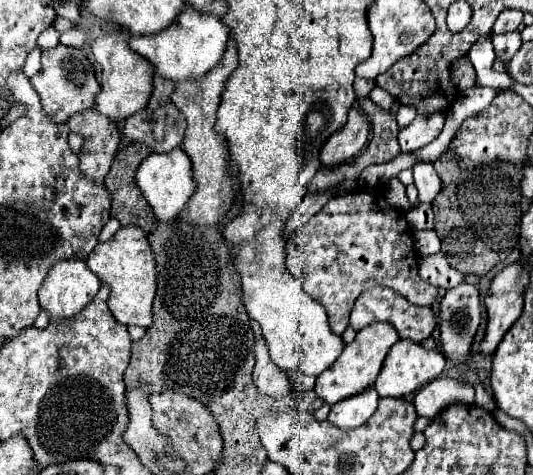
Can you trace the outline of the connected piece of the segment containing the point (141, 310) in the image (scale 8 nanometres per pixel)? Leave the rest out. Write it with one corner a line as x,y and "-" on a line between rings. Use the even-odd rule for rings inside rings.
121,226
115,236
107,242
99,242
87,258
87,266
95,272
101,282
109,284
111,294
107,300
109,310
113,312
115,320
125,326
151,326
151,304
157,292
157,270
153,250
147,242
147,236
137,226

